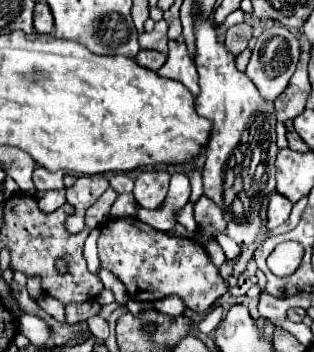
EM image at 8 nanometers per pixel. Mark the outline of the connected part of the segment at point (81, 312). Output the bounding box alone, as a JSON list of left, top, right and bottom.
[66,302,100,324]

